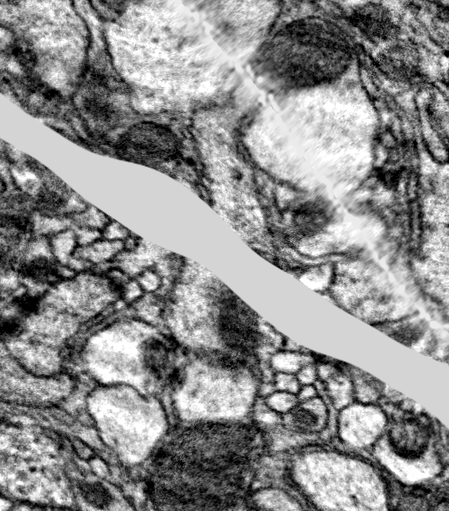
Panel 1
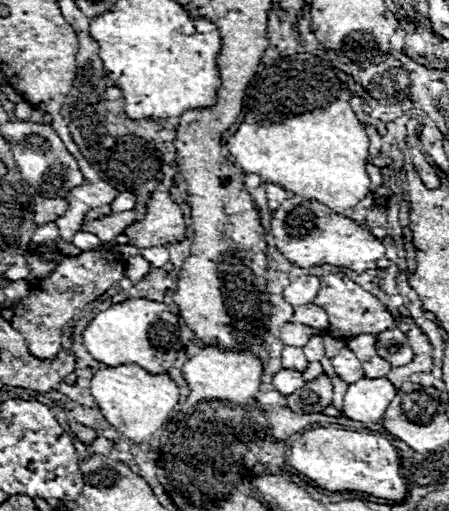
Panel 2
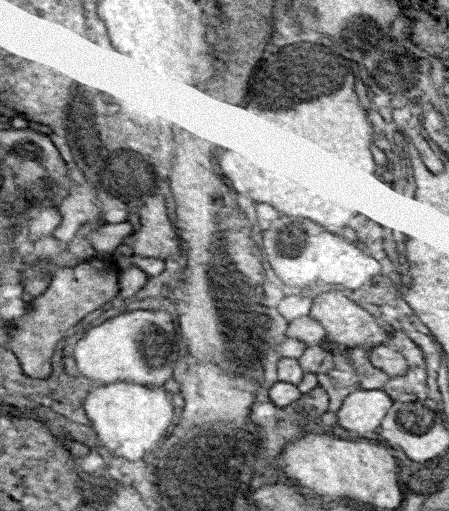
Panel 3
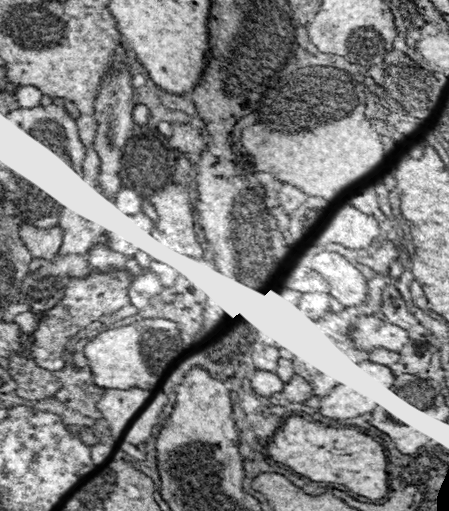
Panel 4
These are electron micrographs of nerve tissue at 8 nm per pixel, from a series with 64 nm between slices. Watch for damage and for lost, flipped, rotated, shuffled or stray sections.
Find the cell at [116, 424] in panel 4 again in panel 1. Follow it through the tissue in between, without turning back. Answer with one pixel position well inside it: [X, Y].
[128, 425]

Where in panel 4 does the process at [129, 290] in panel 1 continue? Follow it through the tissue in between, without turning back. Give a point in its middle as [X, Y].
[144, 287]

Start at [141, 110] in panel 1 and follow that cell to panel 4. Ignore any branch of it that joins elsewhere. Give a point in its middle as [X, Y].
[162, 16]

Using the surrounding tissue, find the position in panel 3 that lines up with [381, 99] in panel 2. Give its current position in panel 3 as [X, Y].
[386, 87]

